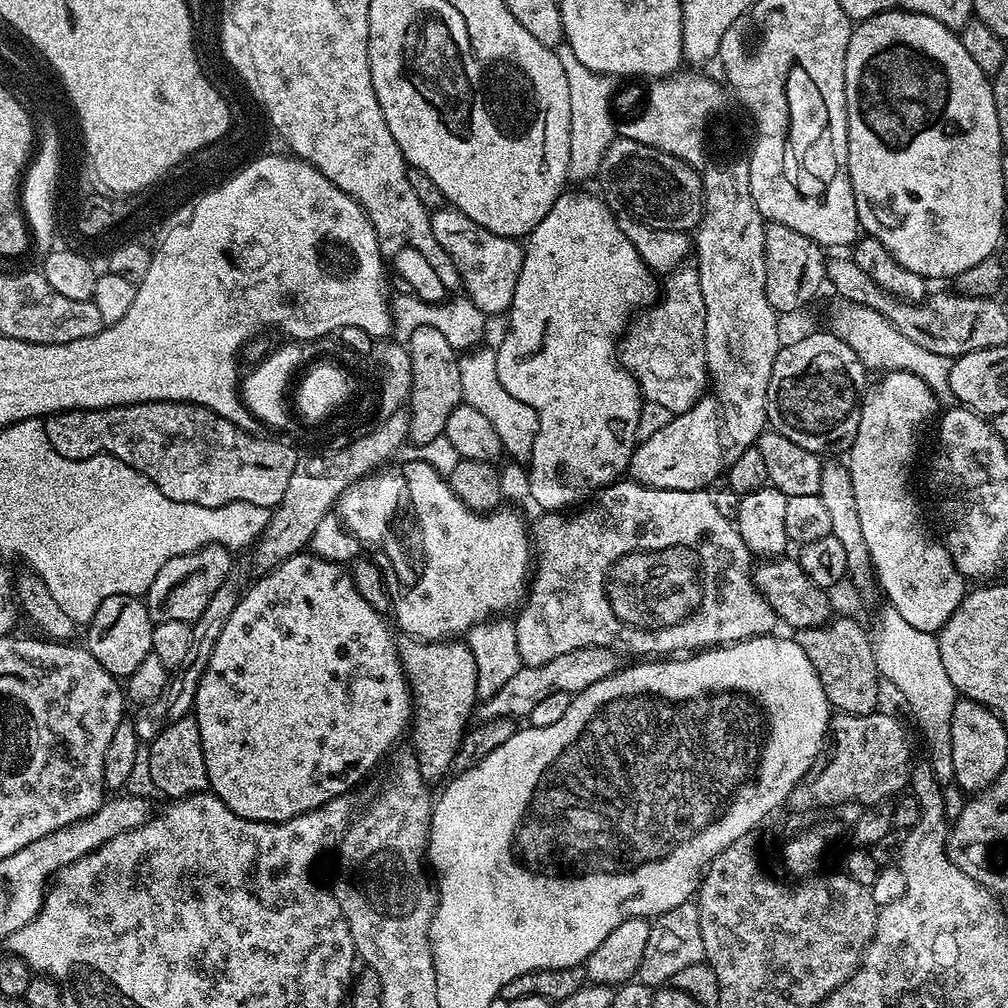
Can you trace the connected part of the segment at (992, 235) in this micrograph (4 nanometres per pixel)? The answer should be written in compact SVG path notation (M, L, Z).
M883 12L868 20L861 20L853 27L850 46L846 46L846 70L844 71L844 89L846 90L846 110L848 111L848 173L854 190L854 202L858 210L860 227L872 236L906 270L923 276L929 282L955 278L978 266L978 262L989 259L1000 244L1000 235L1004 232L1004 156L1000 135L998 134L998 114L994 114L994 94L989 77L978 70L974 58L966 54L959 35L953 29L942 26L929 16L917 12Z

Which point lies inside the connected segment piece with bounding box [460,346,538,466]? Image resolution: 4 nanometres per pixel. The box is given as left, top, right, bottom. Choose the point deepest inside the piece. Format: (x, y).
(516, 424)

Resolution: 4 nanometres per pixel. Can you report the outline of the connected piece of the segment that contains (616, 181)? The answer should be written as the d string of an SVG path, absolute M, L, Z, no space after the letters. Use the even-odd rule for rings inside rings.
M625 136L613 138L610 142L610 146L602 158L598 183L601 188L599 191L609 205L616 206L616 203L620 203L619 211L621 213L640 220L649 228L665 228L691 233L704 216L704 186L701 173L695 167L677 159L676 156L657 152L654 146L634 142Z

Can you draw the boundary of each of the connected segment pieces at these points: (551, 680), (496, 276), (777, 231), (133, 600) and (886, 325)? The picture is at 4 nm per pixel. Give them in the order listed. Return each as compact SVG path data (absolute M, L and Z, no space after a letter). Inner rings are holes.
M579 648L570 654L562 654L542 666L533 668L522 666L498 694L487 697L479 705L478 716L481 721L485 720L502 720L505 718L526 718L546 694L555 692L566 692L575 694L586 690L586 686L594 686L594 682L602 682L602 678L612 676L618 671L617 653L611 648ZM484 704L484 705L483 705Z
M451 206L435 209L430 219L434 238L438 238L438 246L442 246L454 262L463 291L468 291L465 292L467 299L489 318L495 318L499 312L507 313L512 307L514 286L518 286L518 274L522 274L524 250L521 241L494 234Z
M772 222L765 227L764 237L766 246L764 247L764 261L766 262L766 298L770 306L777 312L799 312L807 309L808 303L820 292L820 287L825 287L826 277L824 275L824 266L826 263L825 249L820 247L818 242L806 238L806 234L798 234L798 230L790 230L790 226Z
M118 594L106 598L102 606L94 614L94 618L86 626L88 653L100 665L117 678L126 678L138 670L138 666L152 655L152 619L148 613L148 605L141 597Z
M848 304L844 306L840 314L835 316L830 324L830 330L858 354L859 362L865 369L878 370L877 372L912 372L926 381L930 391L936 395L937 401L944 402L944 400L953 399L948 381L948 371L952 369L953 359L915 345L910 338L899 333L897 328L878 311L857 304Z

